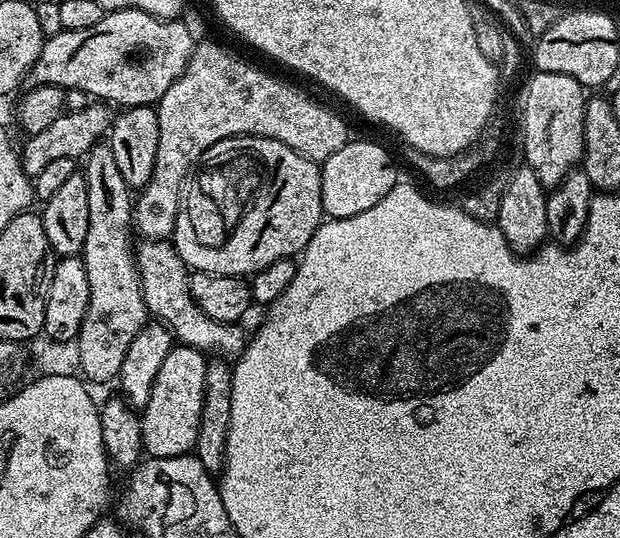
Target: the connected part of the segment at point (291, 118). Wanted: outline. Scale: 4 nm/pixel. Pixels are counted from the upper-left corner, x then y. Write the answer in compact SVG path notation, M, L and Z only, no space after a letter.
M197 43L192 49L192 57L186 70L162 94L155 105L158 118L158 154L154 158L154 170L150 174L150 182L139 189L134 200L134 228L145 240L168 240L176 229L176 215L180 205L180 188L184 177L192 169L200 155L210 146L228 140L232 136L261 136L282 142L282 146L290 146L298 154L308 160L322 162L334 154L334 150L342 150L342 146L350 139L348 124L336 112L331 112L324 104L311 100L300 88L239 60L232 52L227 52L220 44Z

